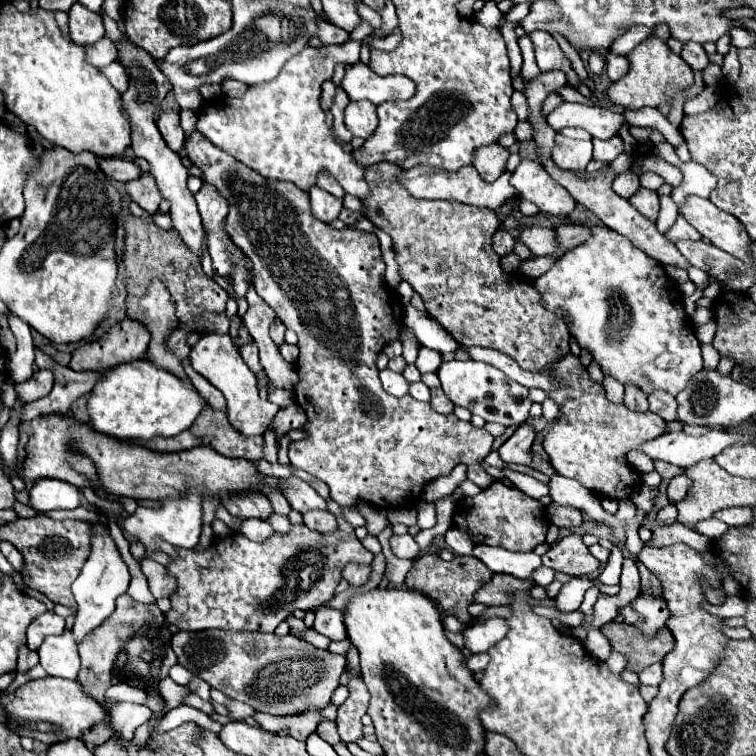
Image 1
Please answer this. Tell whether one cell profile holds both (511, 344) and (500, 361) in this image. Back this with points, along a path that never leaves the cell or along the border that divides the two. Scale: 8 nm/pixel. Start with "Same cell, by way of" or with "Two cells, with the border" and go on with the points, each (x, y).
Two cells, with the border (464, 347), (476, 346), (499, 351), (511, 357), (523, 370), (535, 372), (546, 370), (551, 364), (558, 362), (570, 353)

